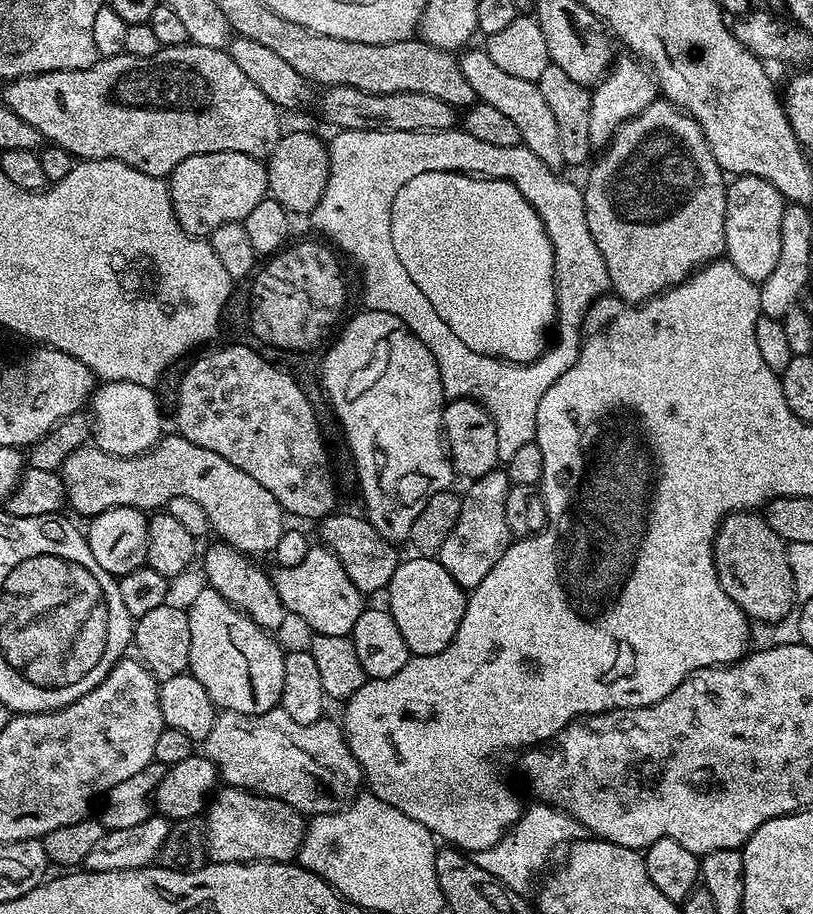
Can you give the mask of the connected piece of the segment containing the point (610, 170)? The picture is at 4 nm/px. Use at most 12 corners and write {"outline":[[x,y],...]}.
{"outline":[[658,98],[587,169],[584,227],[643,304],[724,251],[728,184]]}

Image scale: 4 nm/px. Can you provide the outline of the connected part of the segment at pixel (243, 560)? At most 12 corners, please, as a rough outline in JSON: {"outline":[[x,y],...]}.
{"outline":[[215,542],[204,576],[259,628],[286,613],[271,575],[253,557]]}

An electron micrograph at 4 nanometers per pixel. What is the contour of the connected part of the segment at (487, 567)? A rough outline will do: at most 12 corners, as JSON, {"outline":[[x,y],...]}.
{"outline":[[507,471],[462,492],[438,559],[460,588],[490,574],[514,537]]}

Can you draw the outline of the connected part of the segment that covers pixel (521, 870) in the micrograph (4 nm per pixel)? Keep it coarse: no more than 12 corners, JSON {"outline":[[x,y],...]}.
{"outline":[[549,804],[527,805],[482,870],[528,894],[556,848],[584,827]]}

